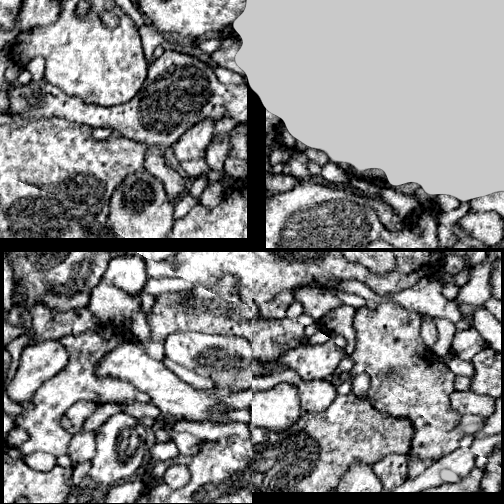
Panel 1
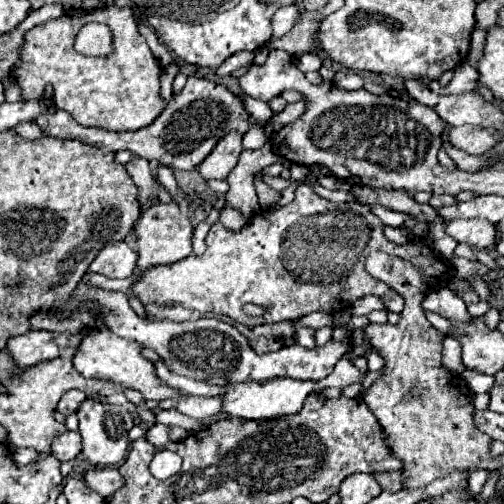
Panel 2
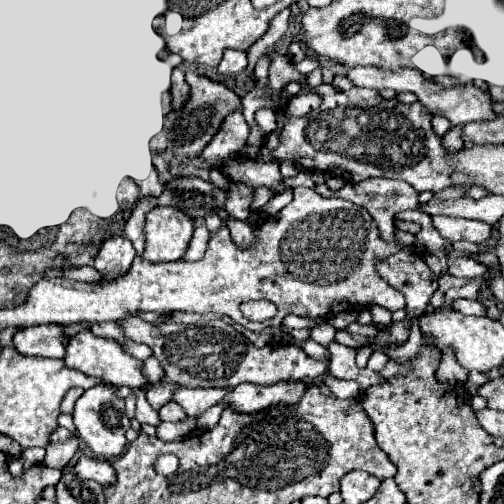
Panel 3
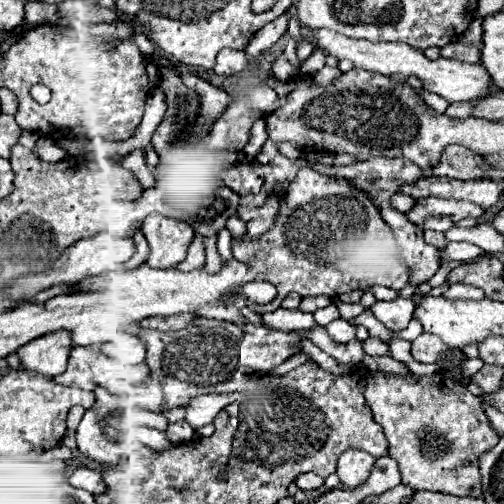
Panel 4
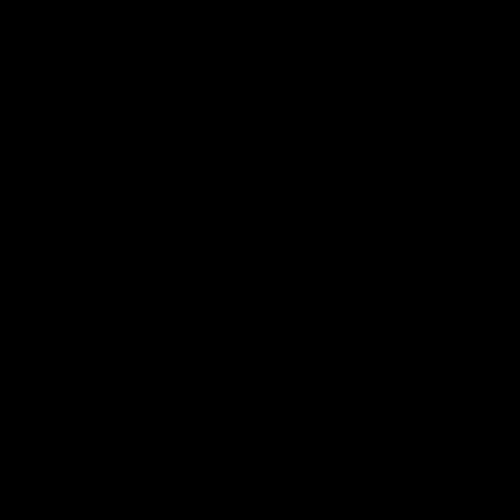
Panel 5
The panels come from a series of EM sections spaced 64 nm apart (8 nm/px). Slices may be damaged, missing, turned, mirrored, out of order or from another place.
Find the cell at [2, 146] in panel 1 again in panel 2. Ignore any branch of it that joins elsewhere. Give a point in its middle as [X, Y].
[56, 203]

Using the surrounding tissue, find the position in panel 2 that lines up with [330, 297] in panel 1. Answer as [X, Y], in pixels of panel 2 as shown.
[349, 313]

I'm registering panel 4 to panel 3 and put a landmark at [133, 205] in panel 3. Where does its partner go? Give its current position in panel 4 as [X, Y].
[131, 211]

